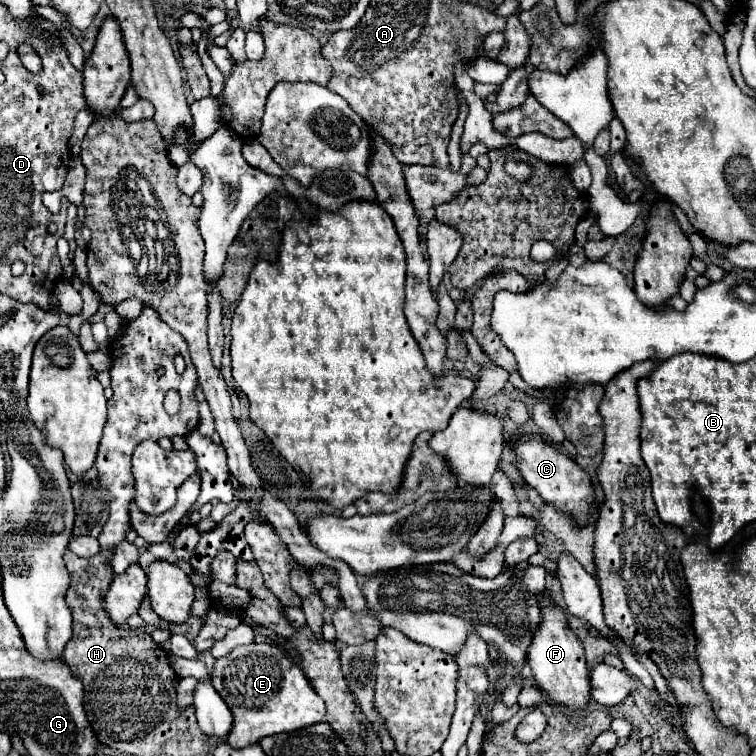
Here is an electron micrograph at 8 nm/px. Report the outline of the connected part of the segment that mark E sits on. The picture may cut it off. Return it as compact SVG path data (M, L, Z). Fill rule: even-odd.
M242 645L226 657L216 659L210 677L214 689L232 711L232 733L226 737L226 743L234 749L254 745L268 735L288 733L326 719L326 705L314 691L302 667L288 659L276 645Z

